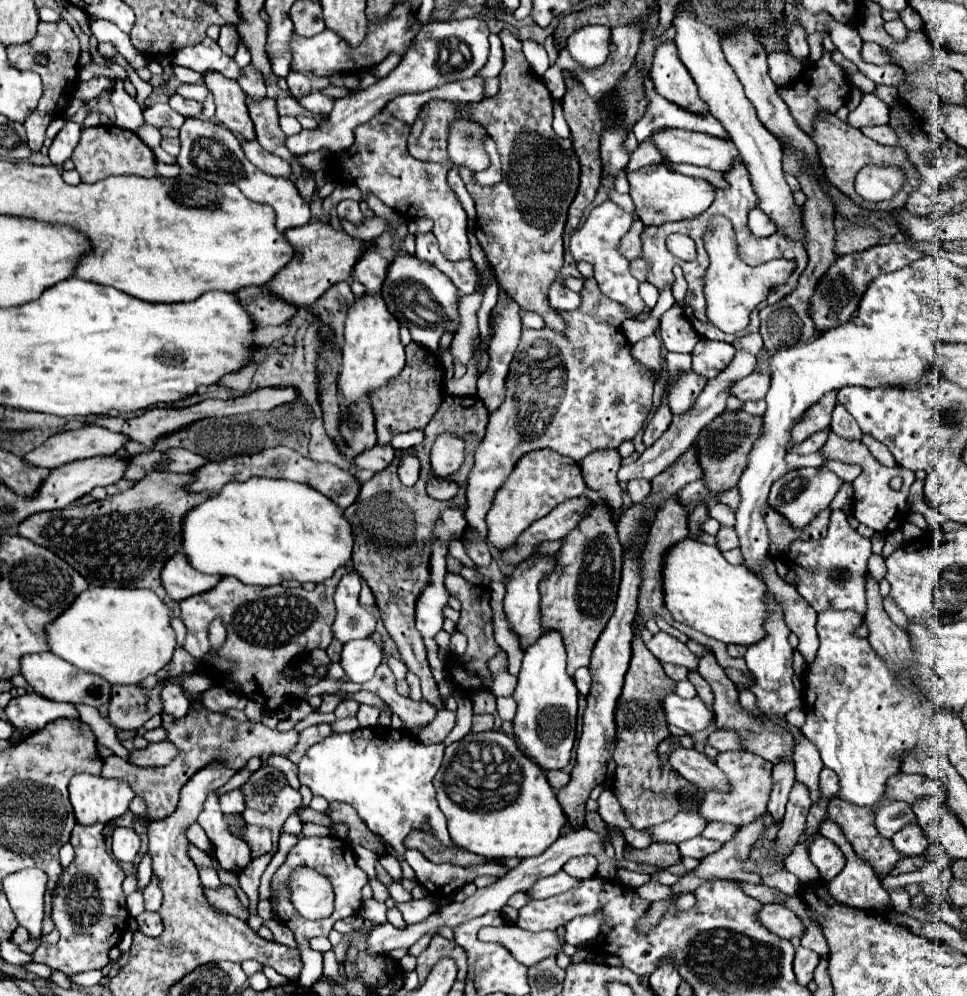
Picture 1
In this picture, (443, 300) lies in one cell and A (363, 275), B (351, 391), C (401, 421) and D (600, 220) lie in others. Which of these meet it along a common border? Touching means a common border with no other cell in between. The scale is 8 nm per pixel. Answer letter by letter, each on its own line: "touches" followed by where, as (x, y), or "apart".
A: touches (386, 274)
B: touches (389, 310)
C: touches (424, 346)
D: apart

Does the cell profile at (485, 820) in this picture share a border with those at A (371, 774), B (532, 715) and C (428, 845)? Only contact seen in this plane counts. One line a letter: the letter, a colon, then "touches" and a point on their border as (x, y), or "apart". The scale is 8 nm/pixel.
A: touches (438, 805)
B: touches (529, 758)
C: touches (474, 852)

